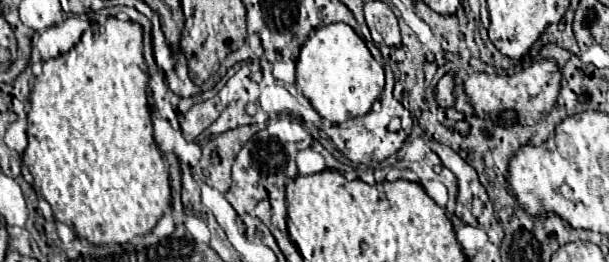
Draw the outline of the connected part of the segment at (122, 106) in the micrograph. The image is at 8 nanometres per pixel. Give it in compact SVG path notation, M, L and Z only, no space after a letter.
M109 17L103 25L93 25L91 31L87 31L81 41L65 55L57 59L49 59L43 63L43 73L37 75L35 85L31 89L30 110L27 113L27 138L28 145L23 153L23 163L31 171L33 187L39 195L45 197L45 201L53 207L55 219L59 223L65 223L71 227L77 237L87 239L95 245L107 245L107 243L127 243L137 235L147 235L153 231L157 221L163 217L165 211L169 211L171 205L171 189L169 189L169 171L163 163L163 155L157 149L157 143L153 139L153 125L151 125L151 113L147 105L147 83L149 83L149 69L143 59L143 29L139 23L133 21L119 21L115 17Z

